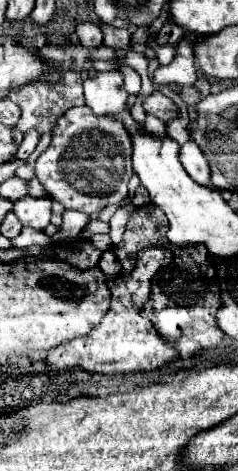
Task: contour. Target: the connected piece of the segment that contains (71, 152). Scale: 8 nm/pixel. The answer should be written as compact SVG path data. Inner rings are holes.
M88 106L70 108L58 118L52 142L36 160L34 172L52 200L58 200L64 208L94 216L128 194L128 182L134 174L132 144L120 122L94 116Z

